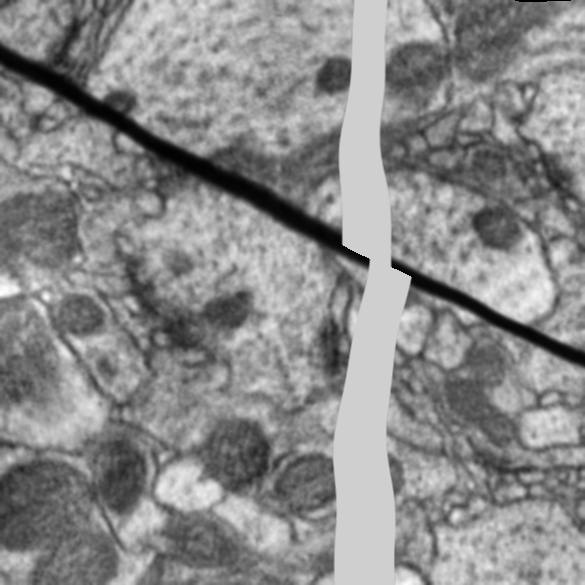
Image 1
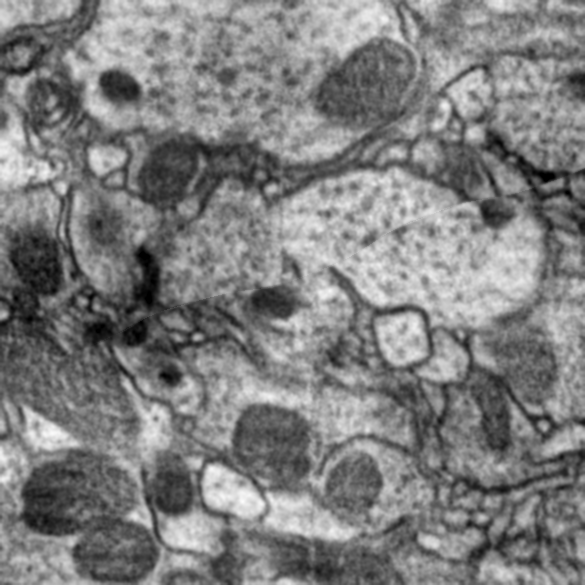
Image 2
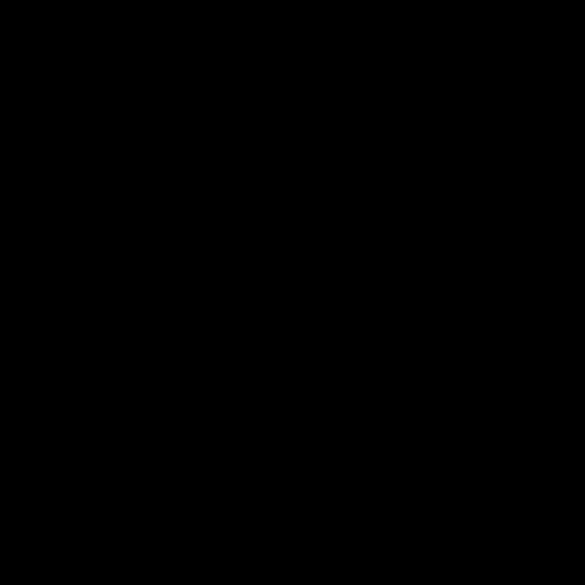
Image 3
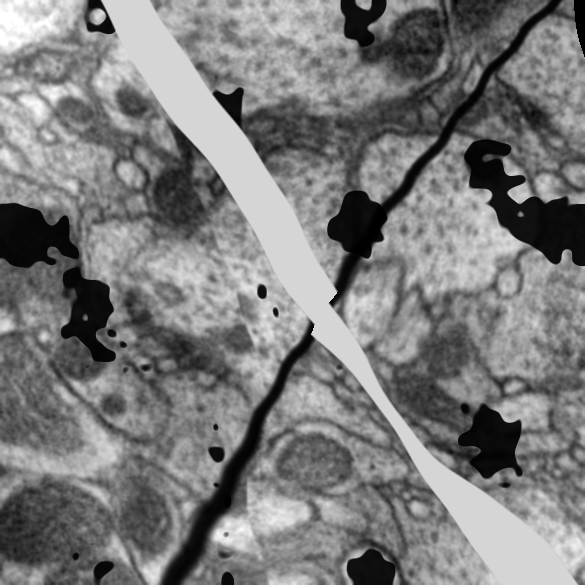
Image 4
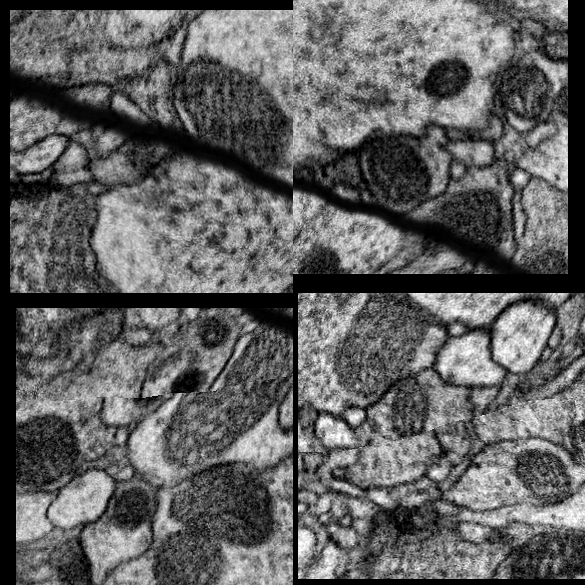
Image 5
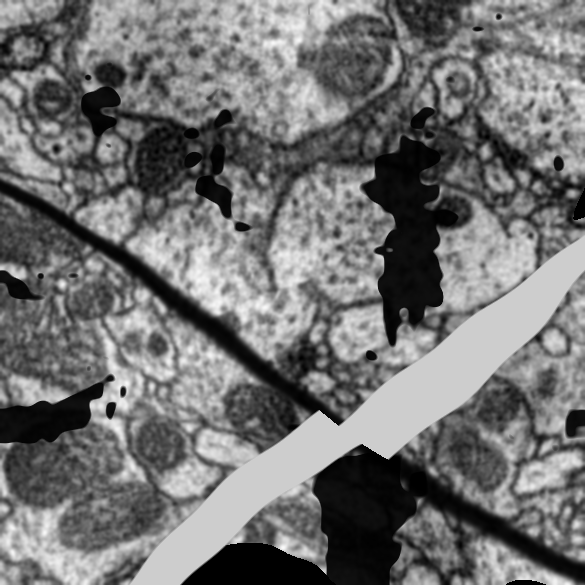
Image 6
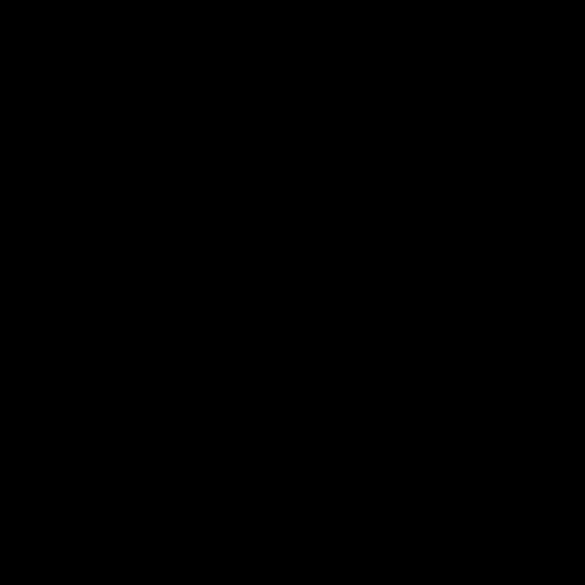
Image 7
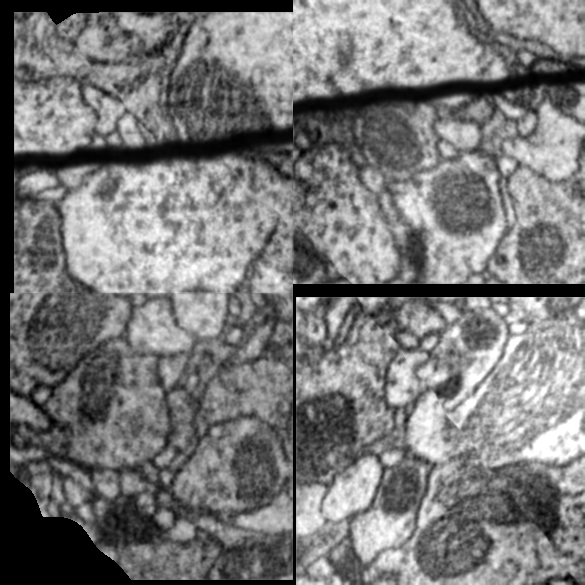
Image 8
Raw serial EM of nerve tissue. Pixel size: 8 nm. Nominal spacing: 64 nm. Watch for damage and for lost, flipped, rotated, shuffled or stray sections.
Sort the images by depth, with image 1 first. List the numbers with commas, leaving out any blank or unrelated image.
1, 4, 6, 2, 8, 5

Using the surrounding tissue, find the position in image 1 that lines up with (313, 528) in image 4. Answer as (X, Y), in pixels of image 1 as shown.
(290, 552)

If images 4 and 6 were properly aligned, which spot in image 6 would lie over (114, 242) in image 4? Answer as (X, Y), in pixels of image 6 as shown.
(98, 224)

